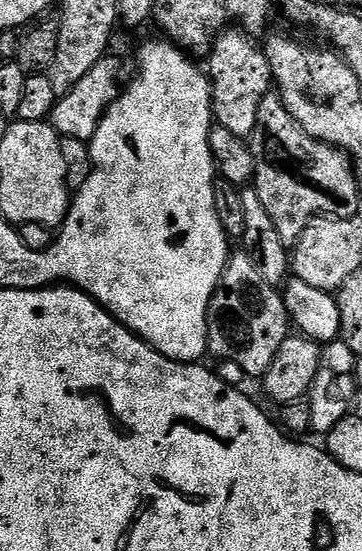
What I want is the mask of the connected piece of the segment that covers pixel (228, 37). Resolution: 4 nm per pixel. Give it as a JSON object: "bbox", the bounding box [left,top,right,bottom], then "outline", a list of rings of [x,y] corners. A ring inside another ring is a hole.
{"bbox":[207,29,274,140],"outline":[[[226,29],[218,35],[207,53],[207,74],[213,89],[213,117],[216,126],[231,129],[235,137],[248,140],[259,121],[263,97],[274,90],[271,65],[256,38],[240,29]]]}

